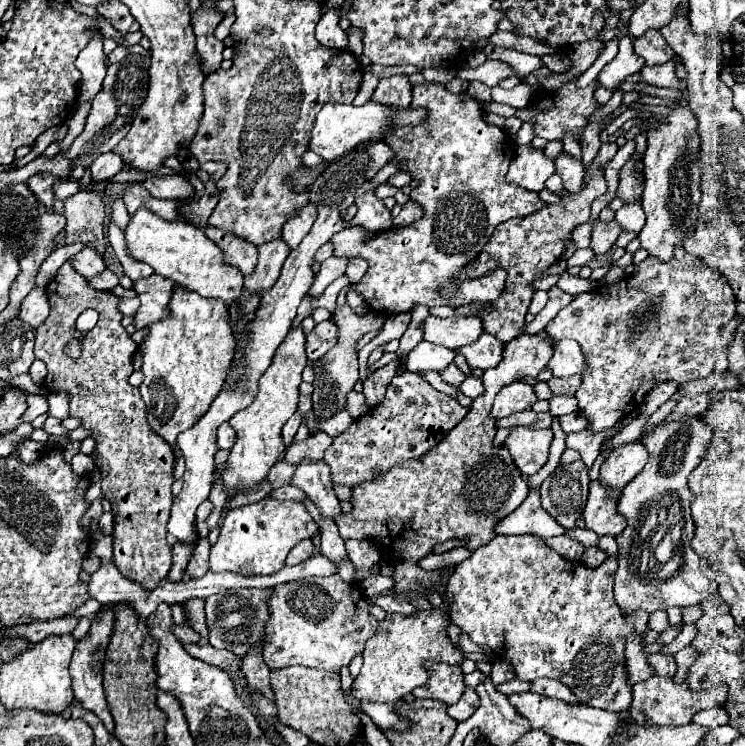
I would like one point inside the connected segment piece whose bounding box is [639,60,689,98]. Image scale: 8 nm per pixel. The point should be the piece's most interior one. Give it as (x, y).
(664, 76)

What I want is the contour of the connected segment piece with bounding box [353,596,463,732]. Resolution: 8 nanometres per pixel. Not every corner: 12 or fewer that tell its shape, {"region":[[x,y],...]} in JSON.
{"region":[[449,600],[387,614],[363,650],[353,696],[379,730],[407,730],[395,704],[460,666]]}

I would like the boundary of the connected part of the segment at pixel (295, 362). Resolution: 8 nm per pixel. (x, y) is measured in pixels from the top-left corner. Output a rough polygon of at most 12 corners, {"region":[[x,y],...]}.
{"region":[[291,326],[237,432],[225,490],[243,494],[283,458],[297,412],[305,334]]}

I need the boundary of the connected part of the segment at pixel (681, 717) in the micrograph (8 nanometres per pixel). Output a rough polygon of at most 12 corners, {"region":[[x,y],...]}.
{"region":[[687,682],[635,684],[629,716],[643,726],[683,726],[723,706],[727,688],[691,692]]}

